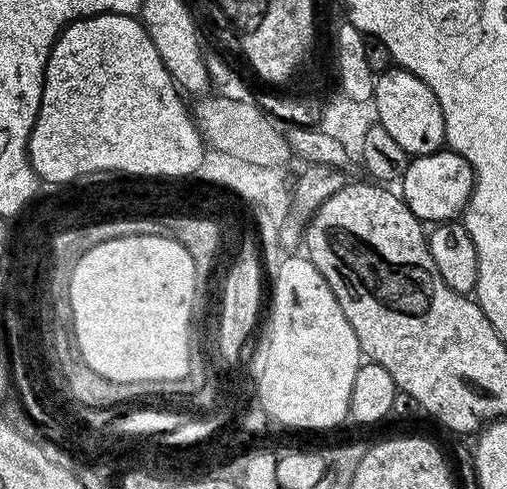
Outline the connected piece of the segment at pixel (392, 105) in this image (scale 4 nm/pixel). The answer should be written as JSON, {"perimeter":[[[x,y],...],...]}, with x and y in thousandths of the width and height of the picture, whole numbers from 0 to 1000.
{"perimeter":[[[777,135],[755,147],[738,166],[736,211],[746,235],[744,252],[765,266],[767,278],[797,307],[803,319],[842,319],[854,311],[874,309],[880,294],[876,274],[876,233],[868,225],[868,209],[821,151],[799,147],[795,139]]]}

